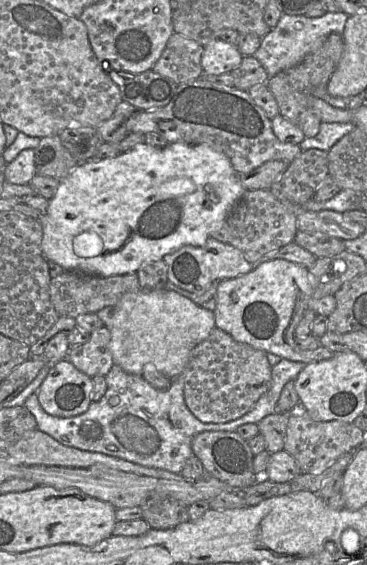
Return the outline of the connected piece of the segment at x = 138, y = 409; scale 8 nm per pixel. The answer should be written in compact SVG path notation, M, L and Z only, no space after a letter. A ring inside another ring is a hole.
M281 359L272 366L269 390L248 413L226 423L203 423L193 415L184 399L184 375L171 378L173 380L170 388L161 391L141 376L129 374L116 364L105 376L105 395L99 401L92 402L88 410L81 415L68 418L52 416L44 411L36 393L28 397L24 406L35 417L38 430L65 446L180 474L187 460L194 455L191 447L194 436L206 431L236 432L241 425L257 424L264 417L275 413L283 387L287 382L294 381L305 365L302 362Z

